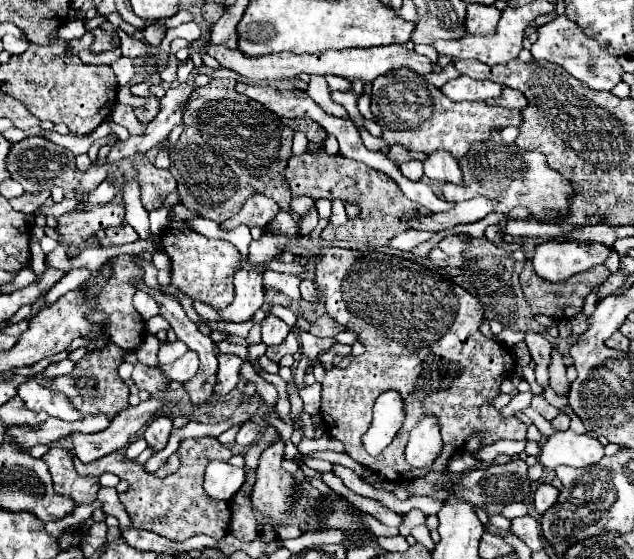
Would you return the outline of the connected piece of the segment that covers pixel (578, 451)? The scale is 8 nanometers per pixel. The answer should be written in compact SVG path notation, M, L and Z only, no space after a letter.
M572 430L552 434L540 452L540 464L548 470L560 464L572 468L586 468L596 464L604 456L604 448L596 438L574 434Z

